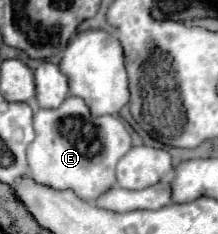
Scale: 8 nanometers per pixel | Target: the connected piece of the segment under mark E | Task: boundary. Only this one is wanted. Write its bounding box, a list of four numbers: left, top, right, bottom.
[28,96,146,206]

